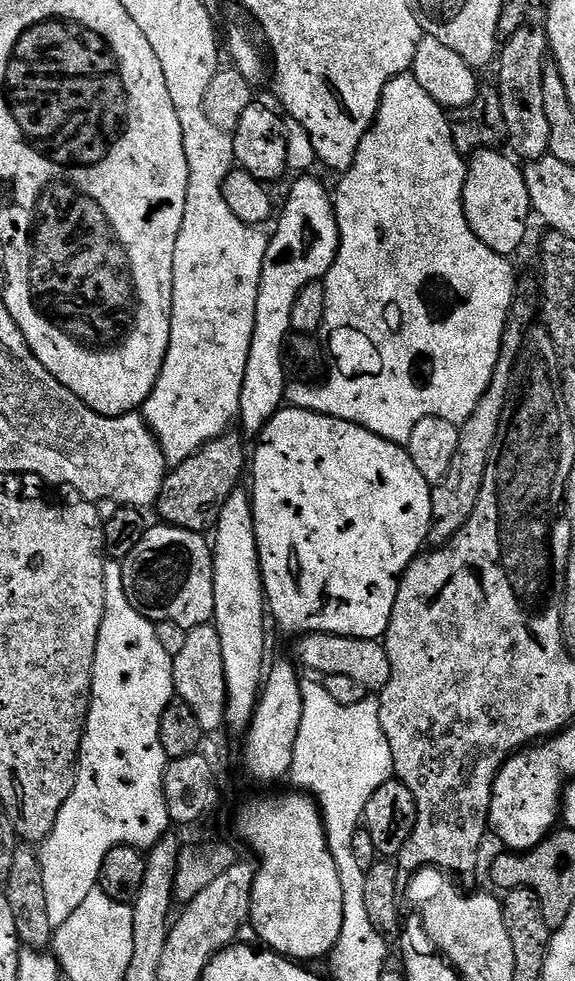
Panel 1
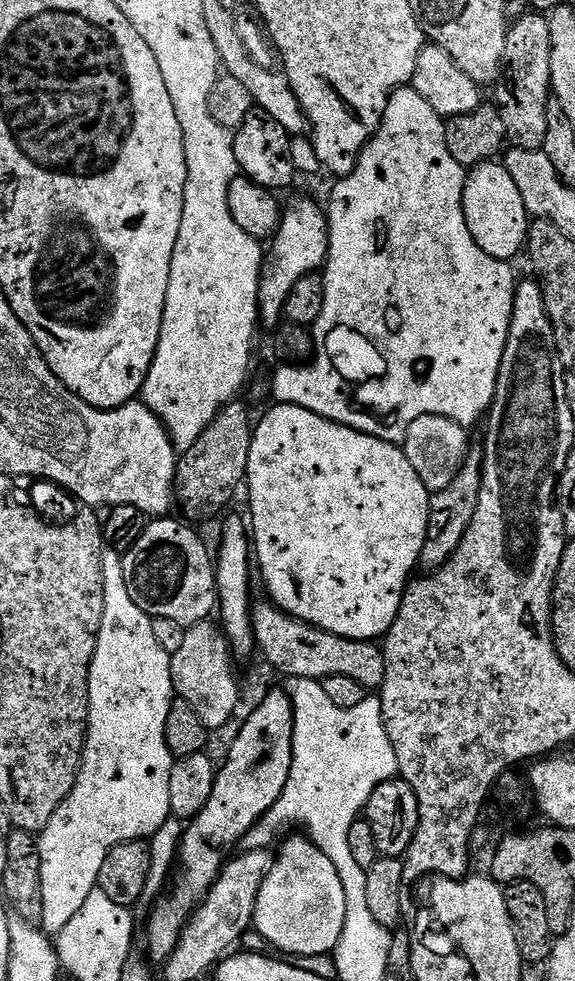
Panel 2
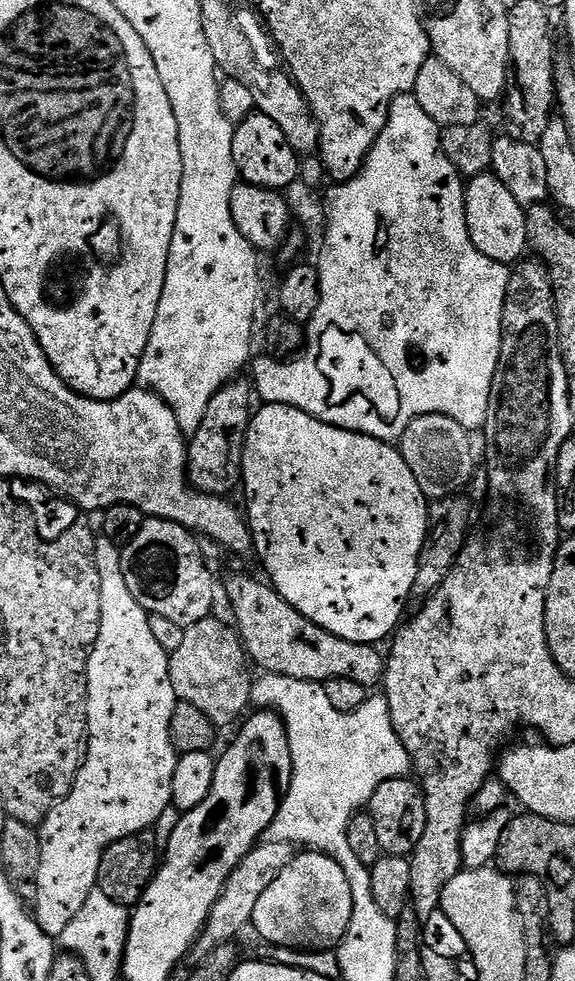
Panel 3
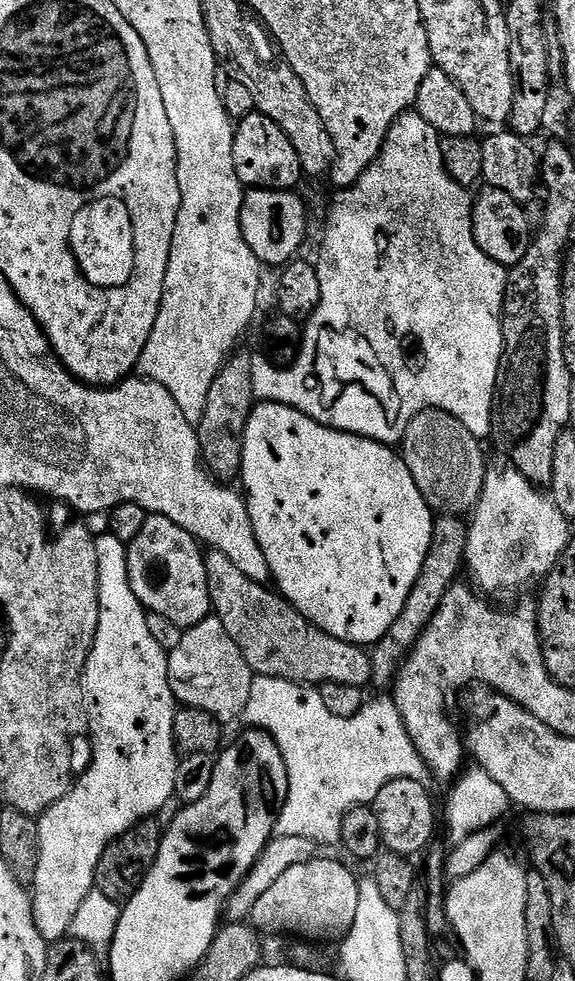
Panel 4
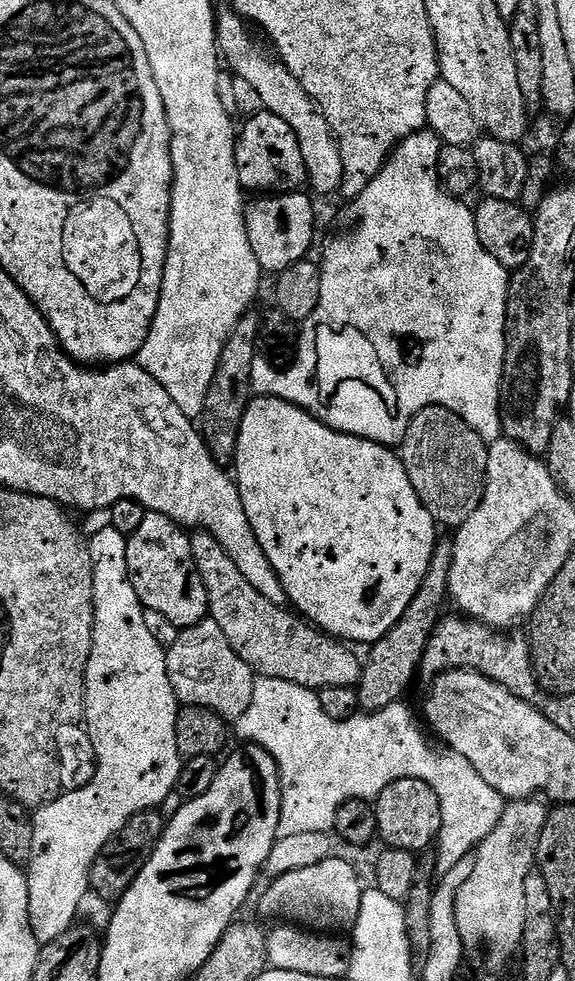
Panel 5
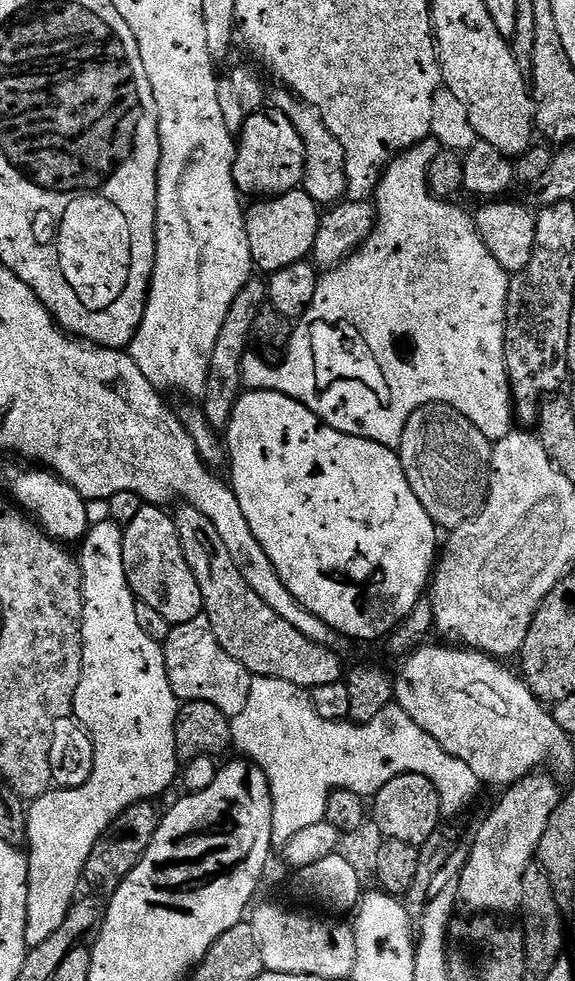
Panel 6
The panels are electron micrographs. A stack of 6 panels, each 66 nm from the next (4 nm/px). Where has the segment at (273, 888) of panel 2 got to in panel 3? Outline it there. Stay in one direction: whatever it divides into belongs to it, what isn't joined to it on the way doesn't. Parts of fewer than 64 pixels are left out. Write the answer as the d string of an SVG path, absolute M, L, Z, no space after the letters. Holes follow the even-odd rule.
M304 850L293 855L292 861L286 865L266 886L262 898L258 898L258 906L254 906L251 927L268 944L277 944L280 948L313 948L320 952L323 948L335 949L340 939L346 934L350 926L350 914L354 912L354 898L350 894L350 882L346 882L346 874L342 874L342 866L334 862L329 856L320 852Z

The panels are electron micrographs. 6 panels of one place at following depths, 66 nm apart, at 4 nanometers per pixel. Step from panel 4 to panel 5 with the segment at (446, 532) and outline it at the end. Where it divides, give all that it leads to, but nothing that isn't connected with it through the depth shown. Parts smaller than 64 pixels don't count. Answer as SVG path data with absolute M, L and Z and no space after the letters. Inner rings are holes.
M437 543L432 552L430 566L426 570L426 578L422 578L422 586L418 594L414 594L410 606L406 606L406 614L402 614L402 618L398 618L396 625L367 649L368 657L366 655L363 657L364 669L356 688L360 707L365 713L384 710L386 706L399 704L405 699L404 691L411 686L416 672L418 676L421 671L428 644L445 615L444 604L446 605L448 600L448 578L451 565L451 543Z

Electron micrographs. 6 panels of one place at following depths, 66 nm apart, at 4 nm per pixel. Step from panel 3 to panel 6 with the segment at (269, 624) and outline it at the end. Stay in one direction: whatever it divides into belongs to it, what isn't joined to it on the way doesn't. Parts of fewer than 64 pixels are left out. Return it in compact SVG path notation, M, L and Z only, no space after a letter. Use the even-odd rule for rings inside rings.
M189 504L177 507L176 510L174 519L178 538L182 542L186 562L190 562L190 566L194 570L194 578L198 578L198 590L202 590L203 615L210 622L222 650L226 650L226 654L230 654L230 658L234 658L234 662L242 662L242 666L246 666L246 670L251 672L253 677L282 678L282 682L294 682L294 686L305 690L341 683L346 667L344 668L343 662L340 661L339 654L331 652L333 649L329 645L319 644L306 638L306 634L302 634L302 630L294 630L294 626L290 626L290 622L286 622L286 618L274 614L274 610L270 610L270 606L266 606L266 602L262 602L262 598L258 598L258 594L254 594L254 590L250 590L250 585L246 582L246 578L242 578L234 558L230 558L230 550L226 550L218 530L214 530L210 518L206 518L206 514L202 514L202 510Z

